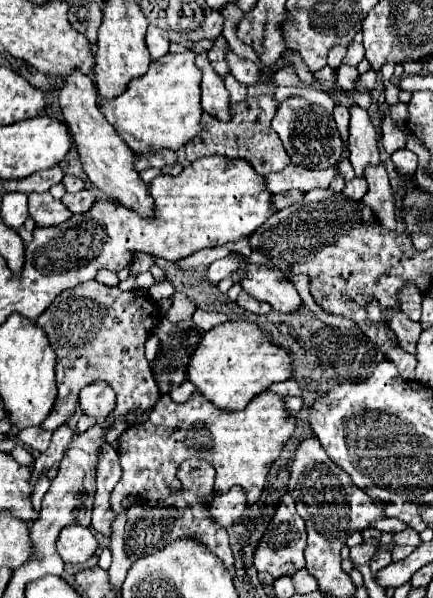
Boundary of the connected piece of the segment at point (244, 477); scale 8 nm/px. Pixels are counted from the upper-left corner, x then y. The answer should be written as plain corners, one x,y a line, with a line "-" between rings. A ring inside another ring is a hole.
271,391
259,393
241,411
221,411
213,407
201,393
177,405
169,395
161,397
145,423
129,427
119,437
119,461
123,477
111,493
113,511
121,511
123,497
137,497
139,501
165,501
167,497
181,491
181,481
177,479
179,465
189,457
201,457
209,461
215,471
213,493
207,503
217,497
217,493
227,493
233,485
241,485
247,495
247,505
259,501
265,479
269,475
271,463
279,457
285,441
295,431
295,417
287,415
283,409
283,397

